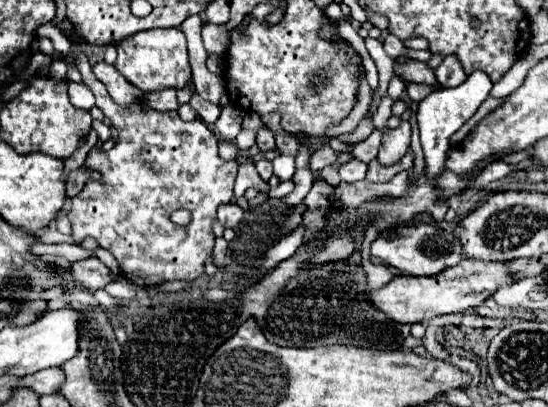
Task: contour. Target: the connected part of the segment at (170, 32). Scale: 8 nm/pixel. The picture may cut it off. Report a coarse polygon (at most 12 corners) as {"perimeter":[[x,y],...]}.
{"perimeter":[[179,28],[117,44],[115,68],[141,92],[191,80]]}

